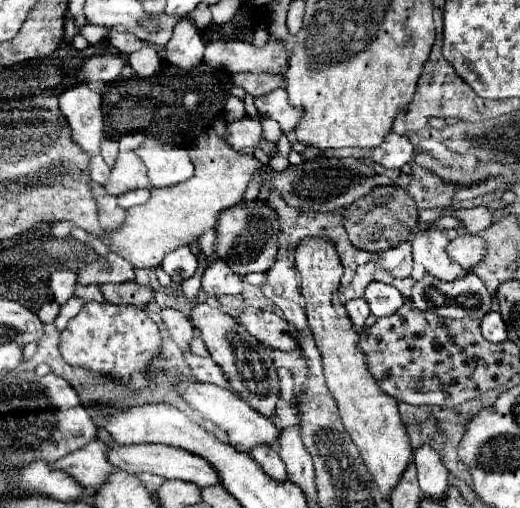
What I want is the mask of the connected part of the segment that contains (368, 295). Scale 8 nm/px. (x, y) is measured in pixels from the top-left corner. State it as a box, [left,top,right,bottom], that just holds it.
[363,282,407,316]

